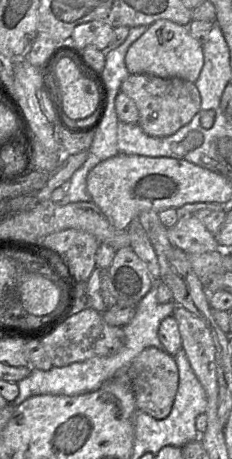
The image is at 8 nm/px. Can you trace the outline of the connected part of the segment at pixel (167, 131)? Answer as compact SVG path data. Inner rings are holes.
M129 74L120 92L136 104L139 111L138 125L151 137L167 137L187 125L200 111L201 96L196 85L181 78L160 78L147 74Z

